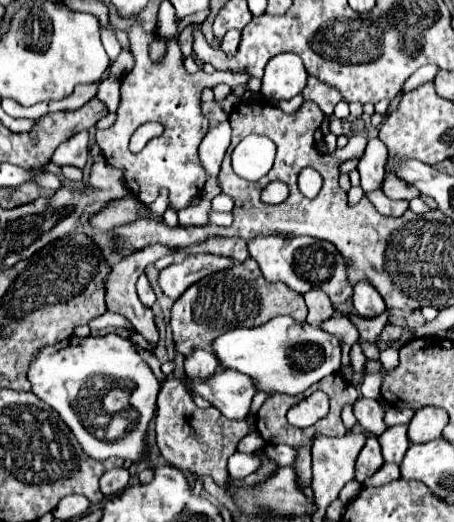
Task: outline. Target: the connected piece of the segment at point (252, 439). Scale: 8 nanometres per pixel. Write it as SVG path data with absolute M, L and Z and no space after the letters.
M254 432L250 433L240 441L237 447L237 451L253 454L255 451L264 449L266 445L267 443L261 437L261 435L258 432Z

